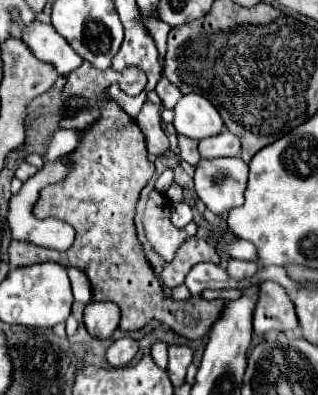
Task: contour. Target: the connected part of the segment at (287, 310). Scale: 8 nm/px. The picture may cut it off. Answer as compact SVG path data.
M263 282L259 286L259 300L253 310L253 332L265 334L271 330L287 332L297 326L295 306L283 286L277 282Z

